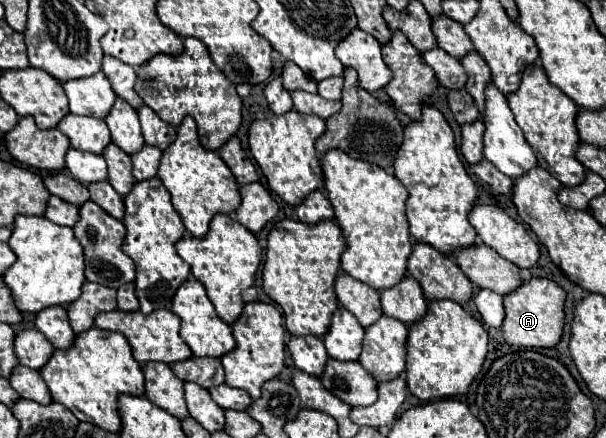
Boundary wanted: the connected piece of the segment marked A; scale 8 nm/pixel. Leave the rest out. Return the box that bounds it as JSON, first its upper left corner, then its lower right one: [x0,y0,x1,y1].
[503,279,565,349]

